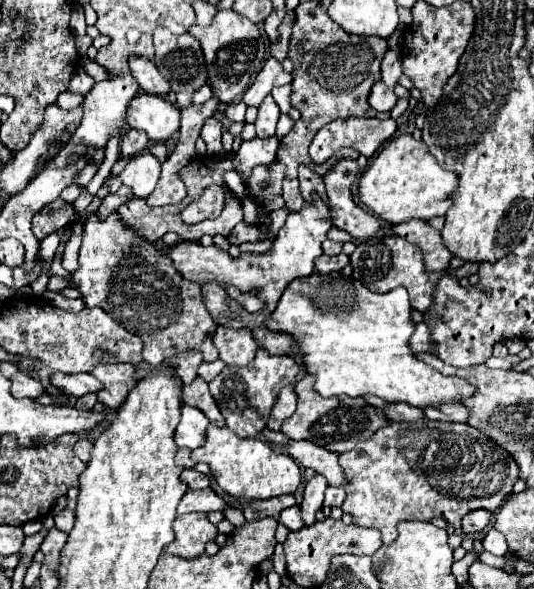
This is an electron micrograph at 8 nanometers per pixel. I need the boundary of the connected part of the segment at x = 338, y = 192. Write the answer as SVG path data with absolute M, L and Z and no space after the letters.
M341 159L333 169L325 173L323 181L327 189L331 225L341 231L347 231L353 239L365 241L381 229L381 223L377 217L373 217L353 201L351 185L357 173L357 161Z

